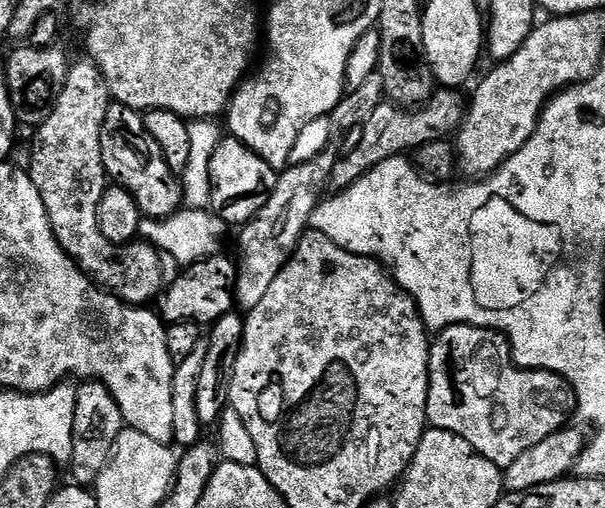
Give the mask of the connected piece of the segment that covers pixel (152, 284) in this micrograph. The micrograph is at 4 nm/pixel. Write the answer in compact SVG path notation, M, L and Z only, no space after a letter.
M88 59L74 60L70 64L69 74L61 84L60 95L53 102L41 124L36 126L37 138L34 139L33 145L31 144L31 160L27 166L27 172L43 199L47 219L51 223L55 239L61 244L61 250L102 289L114 293L127 305L145 307L150 304L149 300L153 296L154 300L163 289L163 281L161 285L162 254L148 243L113 245L107 239L103 239L103 231L99 231L97 226L97 204L101 202L101 194L107 188L105 164L101 158L101 132L103 119L107 119L110 104L109 88L96 63Z

